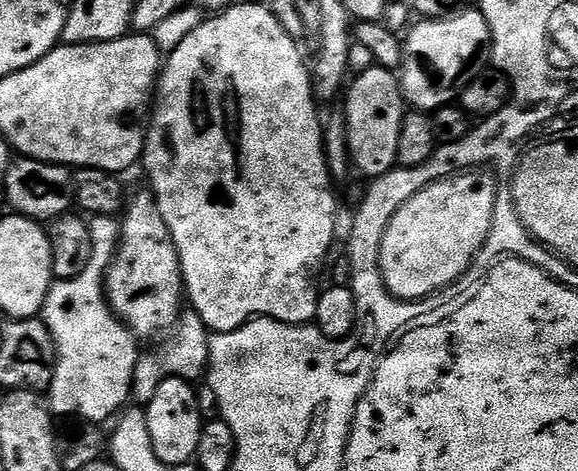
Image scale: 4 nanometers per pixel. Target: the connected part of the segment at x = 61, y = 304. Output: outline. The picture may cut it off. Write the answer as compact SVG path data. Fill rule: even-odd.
M97 215L90 226L90 265L86 265L78 277L56 279L44 302L42 321L56 345L56 372L46 392L46 402L53 416L79 417L103 424L124 402L129 402L138 339L113 313L104 290L104 276L120 246L120 219Z

